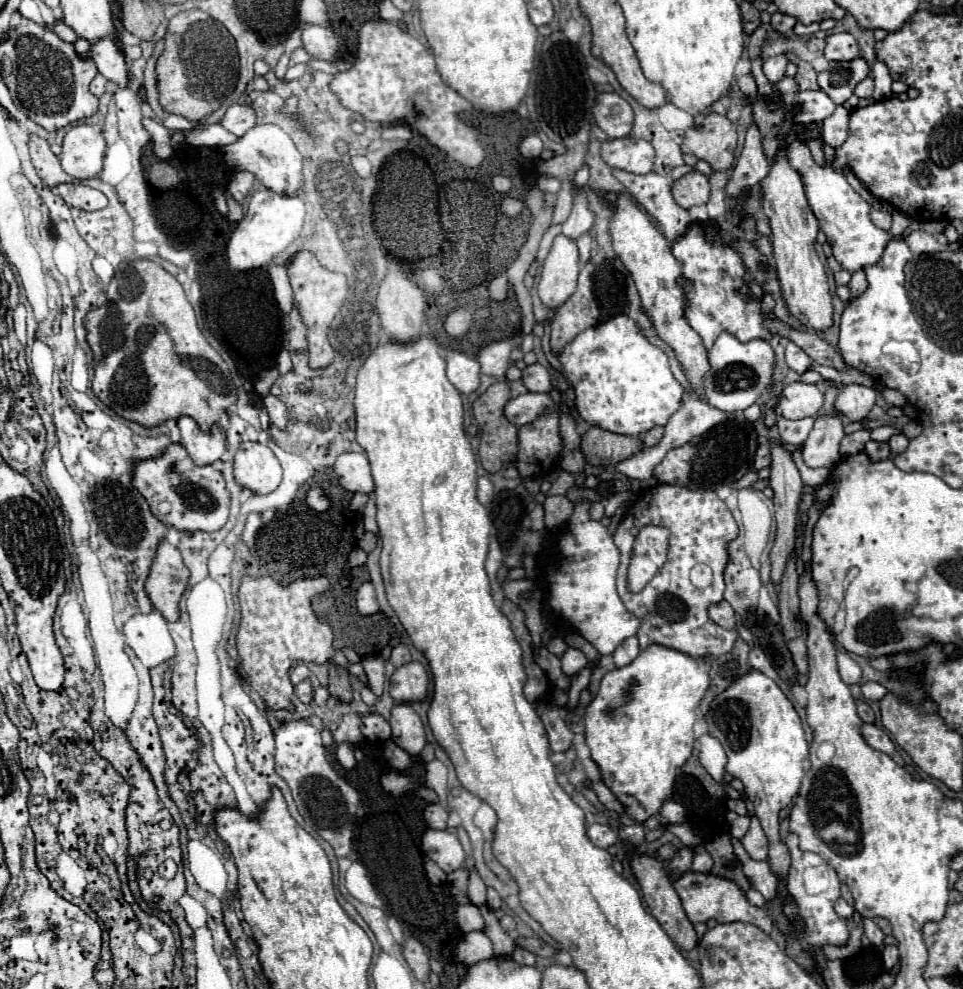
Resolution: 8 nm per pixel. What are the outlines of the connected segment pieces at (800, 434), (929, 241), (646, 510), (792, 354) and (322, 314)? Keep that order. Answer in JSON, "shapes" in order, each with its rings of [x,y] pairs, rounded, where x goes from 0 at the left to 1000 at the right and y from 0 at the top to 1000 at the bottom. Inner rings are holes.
{"shapes":[[[[809,422],[809,426],[807,426],[807,434],[809,434],[811,444],[815,448],[819,448],[819,450],[826,450],[828,454],[832,454],[836,450],[842,432],[844,432],[844,424],[842,422],[830,424],[830,426],[819,426],[819,424]]],[[[948,234],[940,246],[946,250],[946,254],[950,256],[967,256],[967,254],[977,254],[979,248],[967,238],[967,236],[961,236],[961,234]]],[[[680,490],[664,498],[651,513],[647,527],[643,529],[637,545],[645,557],[645,571],[641,577],[641,600],[647,606],[653,620],[657,620],[666,632],[661,638],[666,656],[674,652],[691,652],[722,666],[745,664],[757,660],[765,646],[765,638],[755,638],[740,630],[734,622],[738,610],[751,608],[753,587],[751,579],[757,569],[755,551],[765,543],[765,529],[755,511],[738,494],[715,494],[701,490]],[[672,531],[684,531],[695,535],[695,565],[682,577],[682,581],[664,598],[653,598],[651,575],[661,539]],[[722,571],[738,573],[740,585],[734,594],[722,594],[718,587],[718,575]]],[[[819,347],[819,349],[817,349],[817,353],[815,353],[815,363],[817,363],[819,373],[828,375],[830,379],[832,379],[832,377],[836,377],[836,375],[838,375],[838,371],[842,369],[840,359],[838,359],[832,351],[828,351],[826,347]]],[[[313,254],[310,258],[304,260],[304,264],[298,270],[298,278],[304,290],[304,304],[306,310],[313,319],[313,325],[319,331],[319,347],[321,347],[321,371],[323,373],[337,373],[346,367],[348,355],[342,347],[342,333],[350,321],[350,316],[356,312],[360,298],[362,298],[362,288],[360,280],[356,276],[342,274],[335,270],[327,256],[323,254]]]]}

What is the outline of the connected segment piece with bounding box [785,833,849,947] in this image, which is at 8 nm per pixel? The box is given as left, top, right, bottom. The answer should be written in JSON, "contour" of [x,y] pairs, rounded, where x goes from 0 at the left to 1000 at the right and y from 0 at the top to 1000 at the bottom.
{"contour":[[[819,842],[815,848],[815,854],[821,860],[821,879],[817,887],[817,901],[819,905],[830,913],[830,921],[834,921],[834,929],[838,929],[838,951],[844,958],[855,958],[859,953],[863,956],[877,956],[882,941],[877,935],[877,929],[873,929],[865,921],[865,913],[873,905],[873,891],[869,889],[869,883],[865,877],[861,877],[850,865],[838,862],[830,858],[830,846],[826,842]]]}

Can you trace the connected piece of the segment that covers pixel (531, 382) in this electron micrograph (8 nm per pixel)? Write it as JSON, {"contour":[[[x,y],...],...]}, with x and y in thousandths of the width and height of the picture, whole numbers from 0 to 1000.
{"contour":[[[553,367],[553,369],[547,369],[543,373],[543,389],[547,391],[547,395],[553,395],[553,397],[570,397],[572,395],[572,383],[570,383],[570,377],[564,369],[560,367]]]}

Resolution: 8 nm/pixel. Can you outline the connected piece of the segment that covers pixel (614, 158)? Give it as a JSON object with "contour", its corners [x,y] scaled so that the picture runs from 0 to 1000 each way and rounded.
{"contour":[[[632,141],[624,145],[624,159],[637,171],[647,171],[659,177],[672,177],[678,173],[680,151],[666,141]]]}

